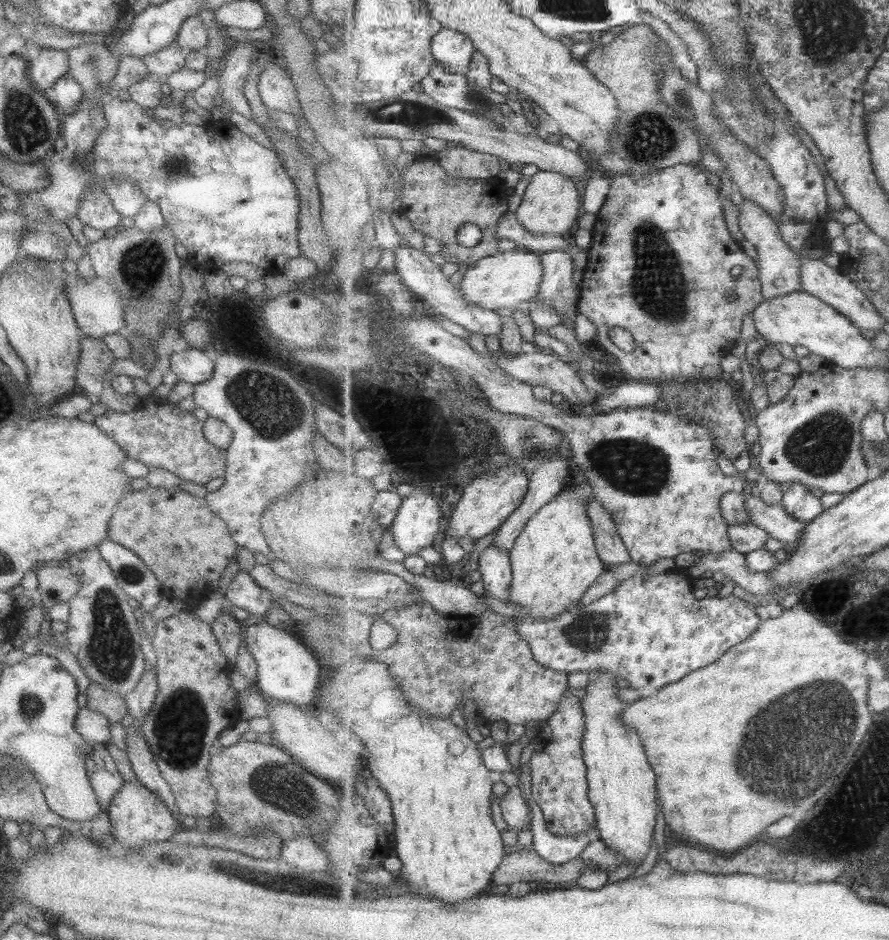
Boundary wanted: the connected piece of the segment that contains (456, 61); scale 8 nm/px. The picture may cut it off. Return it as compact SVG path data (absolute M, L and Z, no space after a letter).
M446 27L432 41L432 50L437 60L447 66L449 73L465 76L470 73L478 51L468 33Z

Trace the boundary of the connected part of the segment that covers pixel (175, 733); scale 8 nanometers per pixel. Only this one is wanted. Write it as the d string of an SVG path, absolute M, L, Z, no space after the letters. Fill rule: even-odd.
M181 610L178 614L172 615L165 619L161 619L156 621L155 624L155 632L151 637L153 650L157 656L156 662L156 678L157 678L157 688L158 694L156 695L156 701L154 701L154 705L152 705L152 709L148 711L148 715L144 717L144 721L142 721L142 730L141 733L154 756L154 761L156 761L156 765L158 766L158 771L161 773L161 776L164 778L164 781L169 785L170 790L172 790L172 794L174 794L174 798L176 798L175 802L179 811L179 814L185 817L195 817L196 819L199 817L210 818L215 814L217 808L217 790L213 788L211 781L209 780L208 766L209 762L214 755L214 752L210 754L210 748L215 748L215 744L218 742L219 737L221 736L221 732L223 730L231 727L235 722L241 719L241 713L239 712L239 708L237 706L239 691L234 689L232 686L233 681L233 672L234 668L230 661L228 661L228 657L222 653L222 649L212 632L211 624L208 624L200 618L194 612L189 613L189 611Z

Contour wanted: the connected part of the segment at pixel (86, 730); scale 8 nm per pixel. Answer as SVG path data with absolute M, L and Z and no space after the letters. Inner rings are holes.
M88 707L79 709L74 726L83 739L91 744L107 744L113 734L108 717Z

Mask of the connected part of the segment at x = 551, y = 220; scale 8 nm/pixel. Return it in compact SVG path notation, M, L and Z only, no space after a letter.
M540 170L532 176L531 183L527 187L517 213L520 221L530 232L564 234L564 232L574 228L574 224L580 218L582 209L584 209L582 192L572 178L556 171Z

